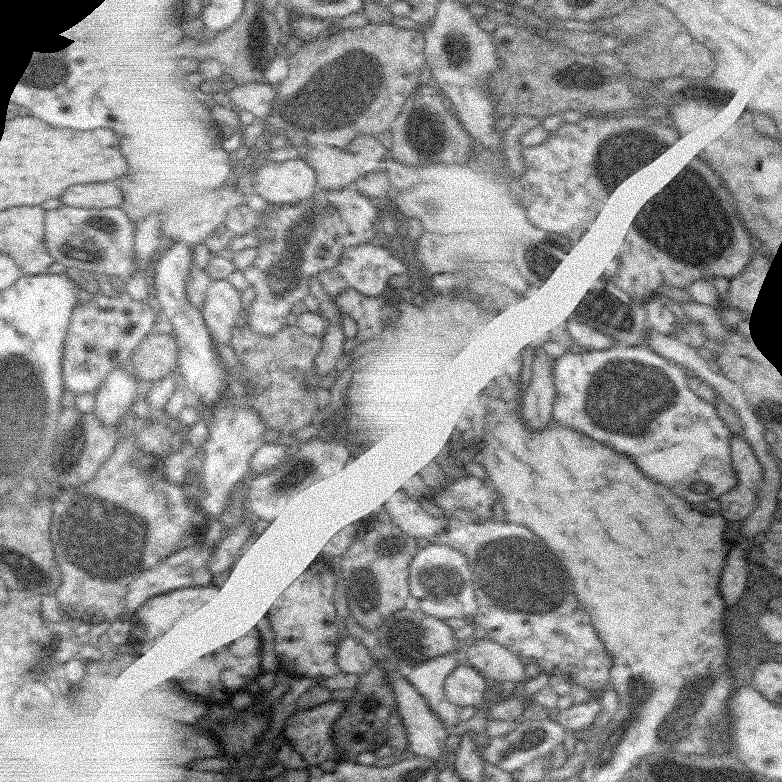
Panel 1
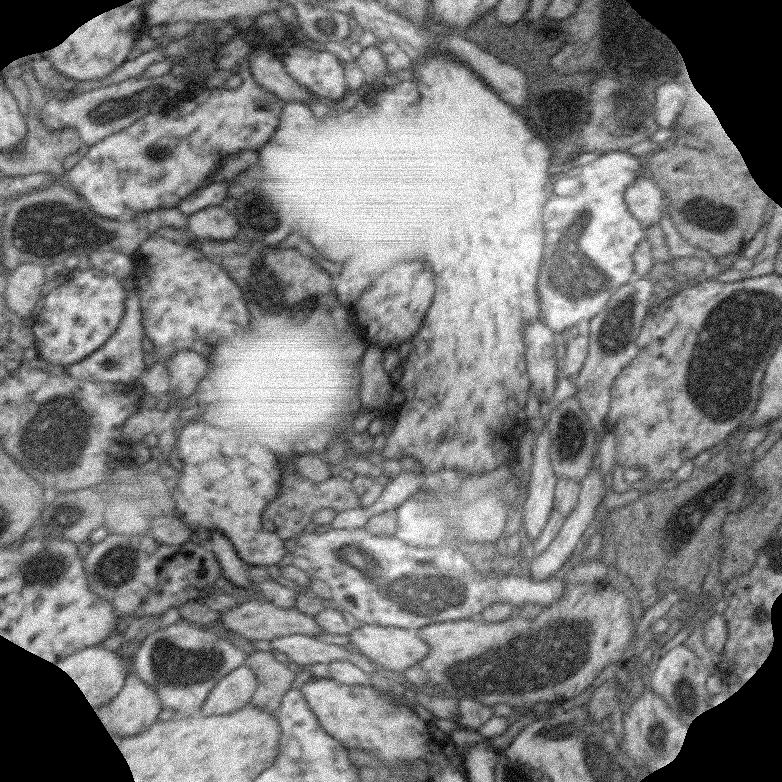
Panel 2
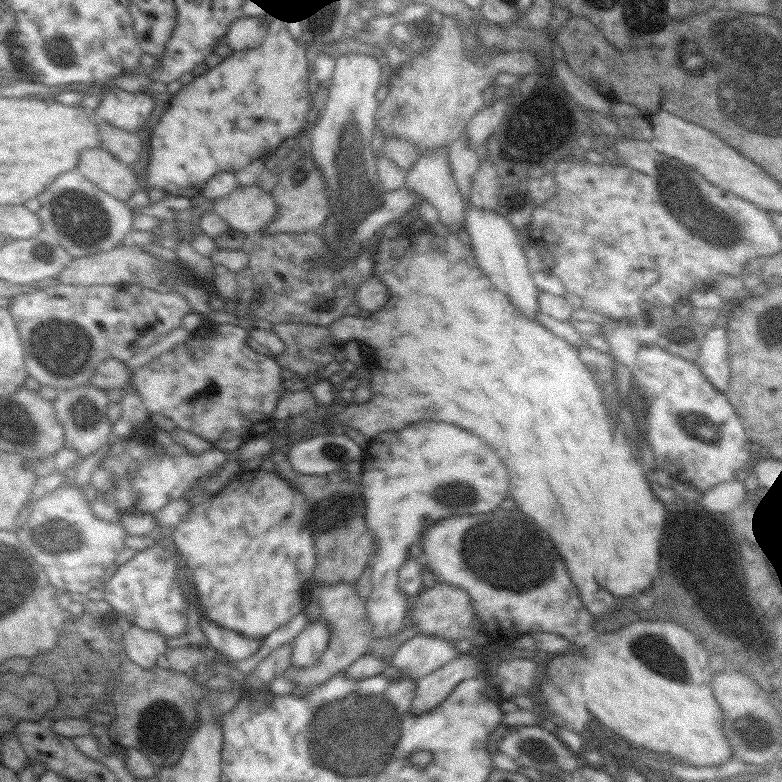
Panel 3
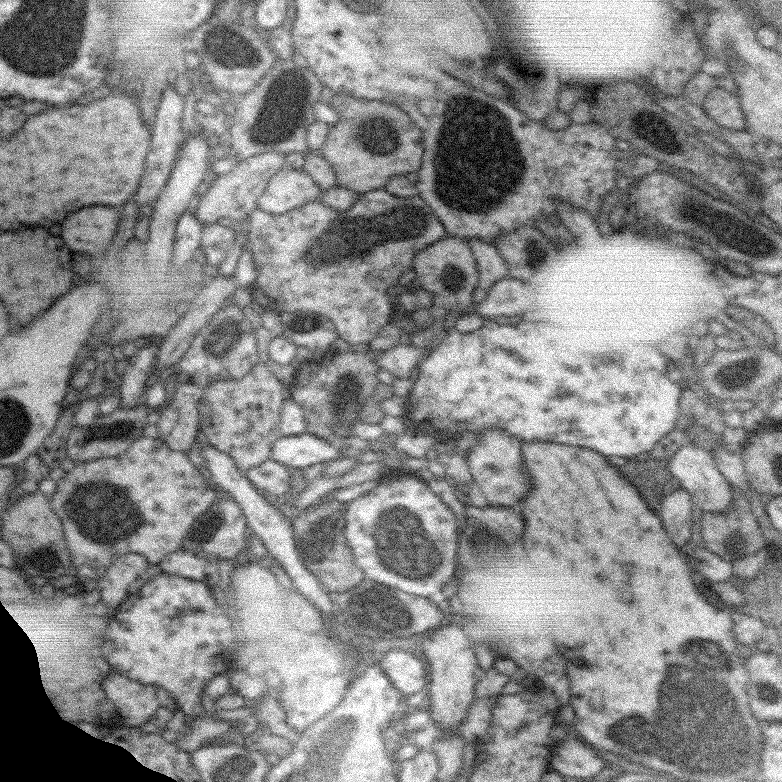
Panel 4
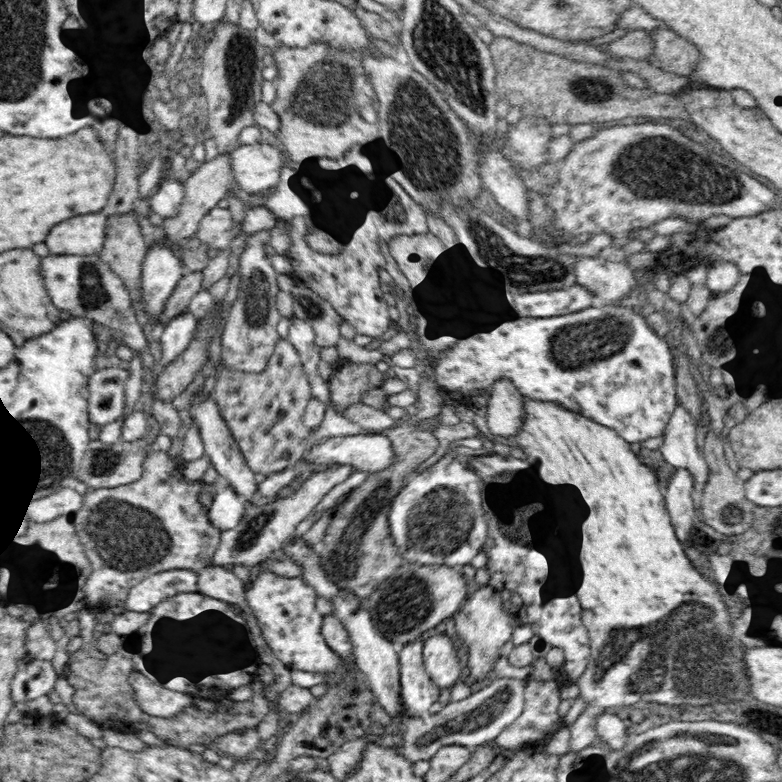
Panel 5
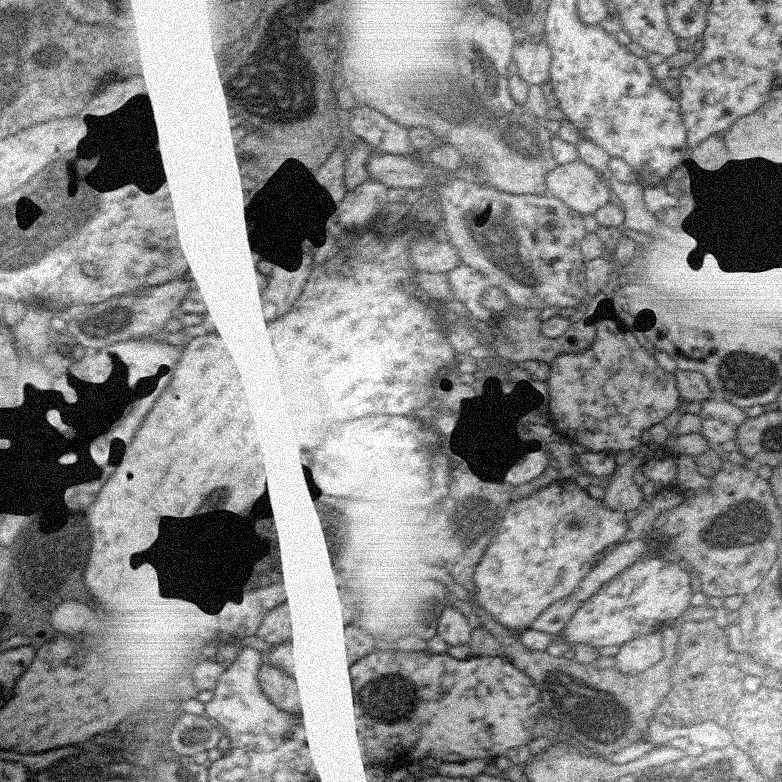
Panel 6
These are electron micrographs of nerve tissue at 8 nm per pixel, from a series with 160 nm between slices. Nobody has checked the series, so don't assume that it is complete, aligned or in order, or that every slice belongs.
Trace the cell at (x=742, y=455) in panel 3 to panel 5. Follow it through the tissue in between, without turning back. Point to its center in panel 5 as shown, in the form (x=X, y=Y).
(x=600, y=365)

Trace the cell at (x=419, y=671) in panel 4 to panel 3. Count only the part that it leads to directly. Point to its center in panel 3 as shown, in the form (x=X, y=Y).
(x=423, y=657)

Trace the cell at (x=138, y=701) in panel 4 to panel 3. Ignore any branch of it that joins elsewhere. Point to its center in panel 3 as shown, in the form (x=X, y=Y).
(x=141, y=647)

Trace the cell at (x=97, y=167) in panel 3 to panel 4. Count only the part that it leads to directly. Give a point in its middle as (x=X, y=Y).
(x=89, y=232)

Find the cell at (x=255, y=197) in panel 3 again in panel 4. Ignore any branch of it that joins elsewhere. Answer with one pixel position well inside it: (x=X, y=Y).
(x=289, y=189)

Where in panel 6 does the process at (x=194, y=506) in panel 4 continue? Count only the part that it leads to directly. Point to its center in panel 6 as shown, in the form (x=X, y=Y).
(x=730, y=533)

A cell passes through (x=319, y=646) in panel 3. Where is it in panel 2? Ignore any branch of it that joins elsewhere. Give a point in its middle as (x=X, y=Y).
(x=217, y=222)

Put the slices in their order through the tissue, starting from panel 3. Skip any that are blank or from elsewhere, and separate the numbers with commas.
3, 6, 2, 1, 5, 4

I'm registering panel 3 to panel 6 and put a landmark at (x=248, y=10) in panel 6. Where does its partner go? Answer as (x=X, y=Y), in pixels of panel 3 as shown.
(x=573, y=49)

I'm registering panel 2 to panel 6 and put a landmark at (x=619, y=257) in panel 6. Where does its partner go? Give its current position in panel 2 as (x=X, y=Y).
(x=297, y=599)

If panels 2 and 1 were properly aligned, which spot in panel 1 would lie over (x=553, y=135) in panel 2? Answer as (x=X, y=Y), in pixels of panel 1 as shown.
(x=733, y=548)

